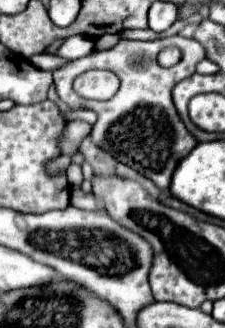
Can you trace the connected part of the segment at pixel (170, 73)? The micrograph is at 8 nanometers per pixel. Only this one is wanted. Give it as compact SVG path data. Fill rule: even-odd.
M166 36L158 40L120 40L110 50L92 50L88 56L68 62L66 66L54 70L54 84L58 90L60 100L64 100L70 108L88 108L98 114L98 122L92 128L92 140L96 146L108 150L116 160L140 170L146 178L152 178L156 186L162 190L170 186L172 172L178 162L192 152L198 144L196 138L186 130L184 122L180 120L174 102L172 102L172 88L182 82L184 78L196 72L196 64L206 58L206 50L194 38L184 36ZM164 48L178 48L182 52L182 60L172 68L162 68L158 64L158 52ZM104 68L116 72L122 80L122 88L118 94L108 102L98 100L84 100L72 90L72 80L86 70Z

